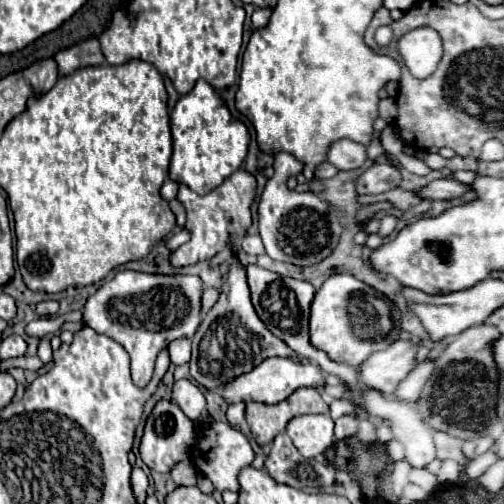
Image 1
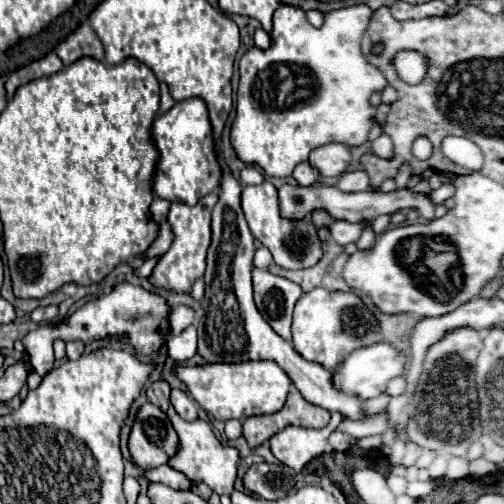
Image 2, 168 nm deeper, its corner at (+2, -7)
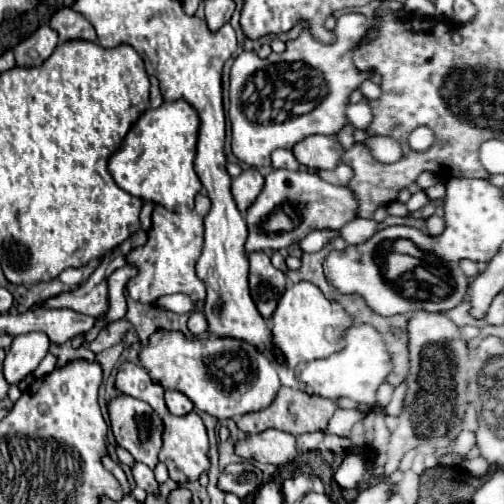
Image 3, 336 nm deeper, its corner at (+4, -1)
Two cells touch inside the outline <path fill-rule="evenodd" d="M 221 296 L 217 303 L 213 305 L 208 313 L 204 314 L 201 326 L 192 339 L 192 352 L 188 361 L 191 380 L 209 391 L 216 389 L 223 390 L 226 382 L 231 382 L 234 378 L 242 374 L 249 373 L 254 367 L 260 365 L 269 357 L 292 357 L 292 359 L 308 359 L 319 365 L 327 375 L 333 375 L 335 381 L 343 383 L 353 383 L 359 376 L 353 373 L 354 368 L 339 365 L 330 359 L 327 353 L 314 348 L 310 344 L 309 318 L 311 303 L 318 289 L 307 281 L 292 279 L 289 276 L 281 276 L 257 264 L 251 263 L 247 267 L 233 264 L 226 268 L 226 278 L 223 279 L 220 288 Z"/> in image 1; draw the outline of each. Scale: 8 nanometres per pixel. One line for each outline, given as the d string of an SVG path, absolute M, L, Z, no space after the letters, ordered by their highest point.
M235 263L226 268L226 278L223 279L220 291L217 303L204 314L201 326L198 326L197 332L190 339L192 352L188 365L194 383L209 391L223 390L226 382L249 373L269 357L292 357L298 360L296 353L270 333L257 316L250 299L244 266Z
M254 263L244 268L253 307L257 316L265 324L265 327L269 329L269 332L273 333L277 339L284 341L289 346L289 349L296 353L298 359L308 359L308 361L319 365L324 373L333 375L335 381L343 381L347 385L353 383L359 377L358 374L355 375L353 373L356 369L339 365L340 363L332 361L327 353L314 348L314 345L310 344L310 309L318 289L307 283L307 281L292 279L289 276L281 276L281 274L258 267Z

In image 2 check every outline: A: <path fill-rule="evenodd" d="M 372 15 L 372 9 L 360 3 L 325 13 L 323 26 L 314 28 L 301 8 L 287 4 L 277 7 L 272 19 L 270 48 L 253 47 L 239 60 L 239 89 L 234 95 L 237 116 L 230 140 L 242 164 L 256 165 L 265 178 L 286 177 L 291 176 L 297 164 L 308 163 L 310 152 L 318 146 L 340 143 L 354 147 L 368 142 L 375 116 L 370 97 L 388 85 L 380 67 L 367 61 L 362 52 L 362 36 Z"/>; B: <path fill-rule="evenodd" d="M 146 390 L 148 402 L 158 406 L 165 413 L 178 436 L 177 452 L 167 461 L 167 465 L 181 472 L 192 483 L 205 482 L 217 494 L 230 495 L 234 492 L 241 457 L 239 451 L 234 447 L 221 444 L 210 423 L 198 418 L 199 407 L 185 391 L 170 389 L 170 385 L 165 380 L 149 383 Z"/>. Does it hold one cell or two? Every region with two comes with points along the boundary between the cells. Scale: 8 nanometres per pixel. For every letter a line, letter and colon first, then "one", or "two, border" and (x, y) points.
A: one
B: two, border (170, 389), (169, 400), (172, 407), (184, 419), (192, 420), (197, 416)

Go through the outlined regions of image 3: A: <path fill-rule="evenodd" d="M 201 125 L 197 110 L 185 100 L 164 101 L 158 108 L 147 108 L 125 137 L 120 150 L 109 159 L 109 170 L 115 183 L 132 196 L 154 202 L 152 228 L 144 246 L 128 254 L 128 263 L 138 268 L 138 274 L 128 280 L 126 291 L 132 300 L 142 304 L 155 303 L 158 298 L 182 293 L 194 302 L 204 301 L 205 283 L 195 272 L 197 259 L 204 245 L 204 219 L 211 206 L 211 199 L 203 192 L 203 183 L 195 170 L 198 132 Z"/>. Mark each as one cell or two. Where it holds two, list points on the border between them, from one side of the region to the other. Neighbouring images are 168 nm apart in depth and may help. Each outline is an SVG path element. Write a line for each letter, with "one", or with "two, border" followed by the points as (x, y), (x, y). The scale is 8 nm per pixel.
A: two, border (202, 192), (194, 198), (194, 205), (188, 210), (176, 211), (161, 203), (156, 205)

